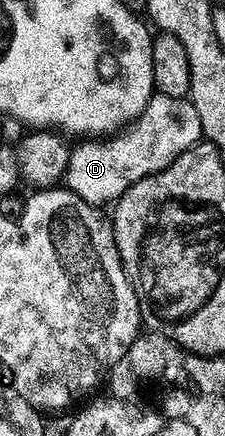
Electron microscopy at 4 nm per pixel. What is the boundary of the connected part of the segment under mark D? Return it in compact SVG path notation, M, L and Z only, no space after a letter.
M155 92L151 95L148 105L145 106L137 118L114 131L108 136L88 137L81 140L71 148L69 163L63 174L65 188L76 193L82 200L100 207L102 203L111 204L125 193L136 181L143 180L146 176L162 172L180 155L192 145L201 142L203 138L200 115L189 98L174 99L167 94Z

